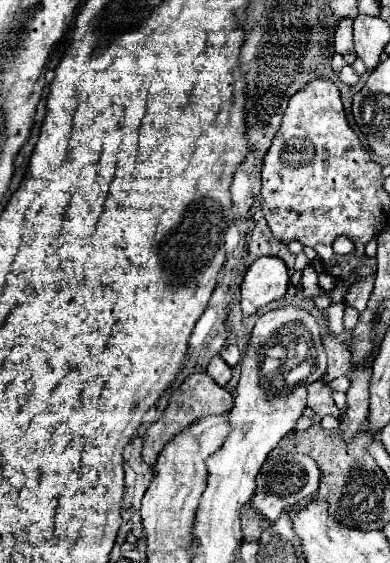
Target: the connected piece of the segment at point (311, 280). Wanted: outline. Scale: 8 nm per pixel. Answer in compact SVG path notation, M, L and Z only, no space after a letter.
M309 262L309 264L305 266L305 270L303 270L301 288L303 288L305 296L309 296L309 298L315 298L315 296L329 296L329 294L331 294L329 290L323 290L323 288L319 286L319 282L317 282L317 272L313 270L313 264L311 264L311 262Z

